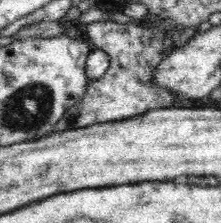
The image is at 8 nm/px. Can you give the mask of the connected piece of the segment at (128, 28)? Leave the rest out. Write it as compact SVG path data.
M112 20L95 21L86 25L88 39L96 48L102 49L110 59L107 73L97 80L91 80L87 91L80 99L65 110L59 123L55 125L55 132L89 127L89 125L103 124L113 121L123 121L150 109L170 108L177 101L176 93L168 89L161 89L152 81L152 73L159 62L167 57L175 48L173 38L164 31L157 31L130 23L117 23Z

